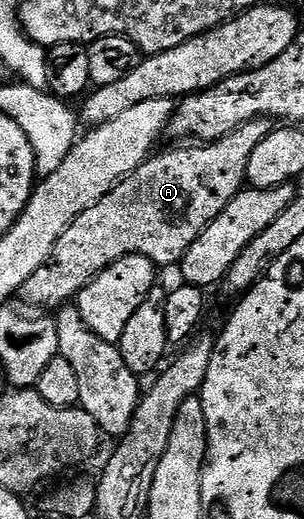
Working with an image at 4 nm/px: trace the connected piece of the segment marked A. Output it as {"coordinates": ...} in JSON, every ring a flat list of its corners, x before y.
{"coordinates":[[271,118,250,120,237,130,225,134,220,140,175,146,179,148,152,155,138,170,130,172,118,186,109,190,105,198,89,206,89,210,85,210,85,214,77,217,69,230,65,230,65,234,57,238,53,254,49,254,45,266,36,270,29,277,29,282,19,288,18,299,35,310,58,310,70,305,78,297,80,290,89,286,89,282,93,282,97,274,101,274,101,270,133,254,142,254,157,266,178,265,185,250,189,250,189,246,197,242,197,234,201,234,201,230,205,230,205,226,213,222,213,218,217,218,217,214,221,214,221,210,225,210,229,202,233,202,237,193,243,191,247,184,247,167,249,158,253,158,253,150,257,150,257,145,265,142,267,135,274,132,276,127,276,121]]}

